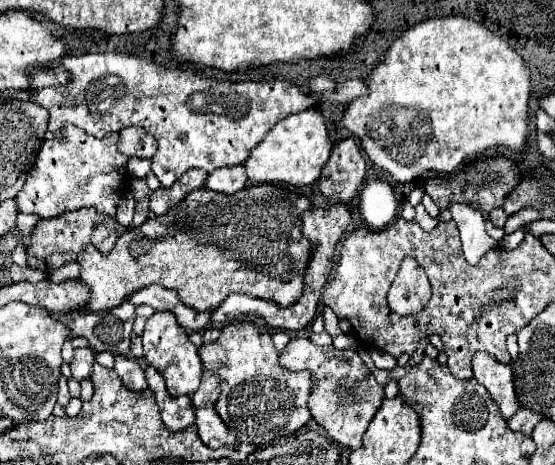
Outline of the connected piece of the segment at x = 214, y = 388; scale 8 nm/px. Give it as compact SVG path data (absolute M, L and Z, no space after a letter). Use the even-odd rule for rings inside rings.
M203 370L201 384L191 398L195 408L195 424L201 440L209 448L221 448L225 444L237 444L237 438L227 430L223 420L215 410L215 400L219 398L219 378L215 372Z

